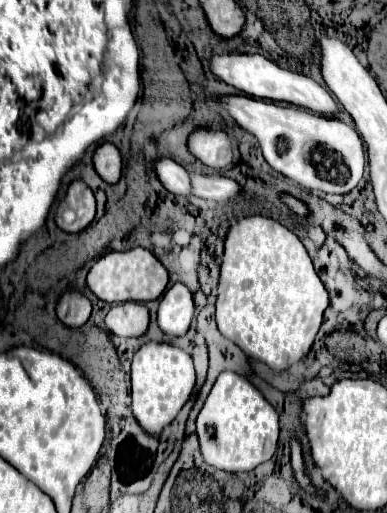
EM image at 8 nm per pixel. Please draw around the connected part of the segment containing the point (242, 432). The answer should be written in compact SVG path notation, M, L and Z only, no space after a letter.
M221 372L197 416L197 438L207 464L225 472L249 472L273 458L279 438L279 416L249 380L235 372Z

